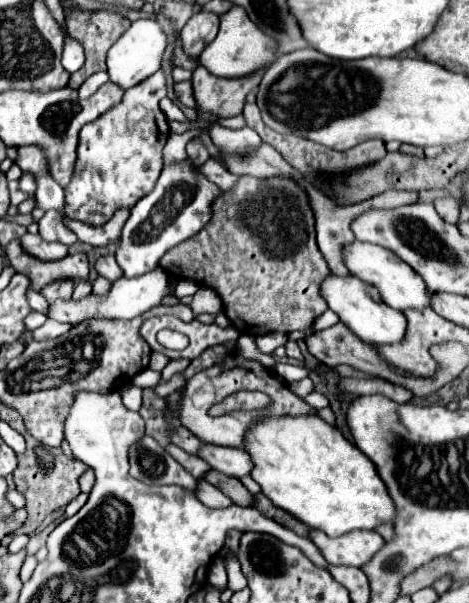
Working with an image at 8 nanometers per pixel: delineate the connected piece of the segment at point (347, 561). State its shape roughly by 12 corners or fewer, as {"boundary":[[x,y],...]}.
{"boundary":[[311,530],[327,562],[363,568],[385,540],[377,532],[329,538]]}

